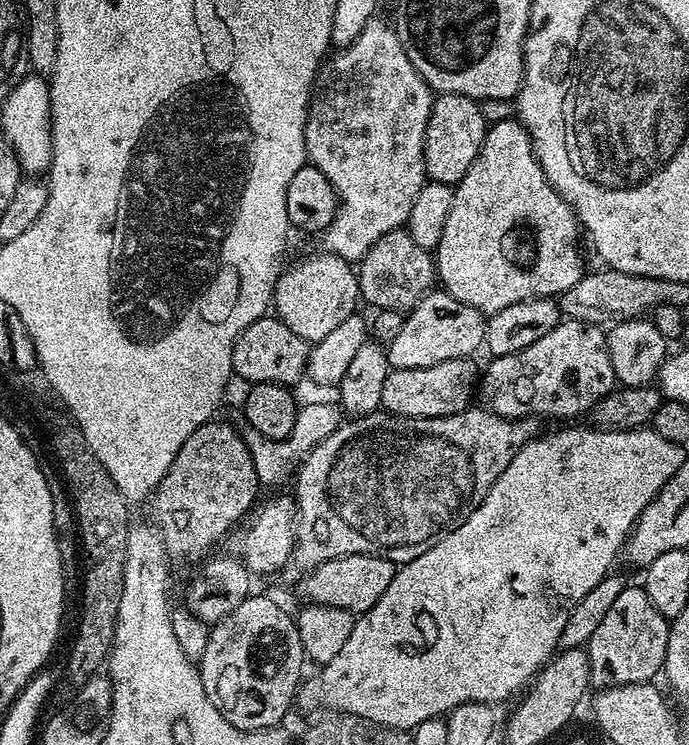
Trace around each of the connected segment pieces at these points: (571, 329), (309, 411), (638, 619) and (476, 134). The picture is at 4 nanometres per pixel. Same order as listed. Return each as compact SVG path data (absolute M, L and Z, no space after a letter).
M561 319L554 330L550 330L550 334L542 334L537 342L512 355L493 357L490 362L480 378L480 394L483 394L489 411L508 419L541 418L540 416L568 418L584 411L587 413L616 386L605 329L590 322Z
M335 403L332 404L308 404L305 408L303 405L296 413L296 425L292 434L284 440L271 440L258 434L258 430L254 430L254 426L250 426L242 418L235 421L234 427L246 442L246 450L250 450L250 462L254 462L254 474L263 487L265 484L268 488L276 488L287 480L289 483L293 479L294 471L304 463L304 459L312 453L314 446L330 438L330 434L334 434L334 430L340 428L342 412Z
M625 586L622 594L618 594L618 599L610 605L606 618L602 618L598 630L594 630L587 642L591 687L599 690L649 683L652 675L655 672L657 675L664 667L669 627L670 621L654 610L654 602L650 602L643 587Z
M445 92L437 95L432 102L430 122L426 126L424 139L424 175L434 184L460 183L460 179L470 170L478 150L482 150L484 135L490 124L484 119L483 110L477 101L462 94Z

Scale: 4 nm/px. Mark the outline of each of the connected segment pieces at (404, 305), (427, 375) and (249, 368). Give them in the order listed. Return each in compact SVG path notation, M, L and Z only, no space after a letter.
M404 228L390 230L390 234L382 234L364 257L358 262L360 277L360 298L366 305L373 304L373 309L394 310L408 313L420 299L433 291L437 283L436 261L429 249L418 246L414 238Z
M454 358L446 362L438 362L438 366L422 366L418 370L409 368L392 368L386 378L386 386L382 386L382 398L380 408L391 412L393 416L405 416L406 418L438 418L465 412L473 403L472 391L478 388L477 361L472 358Z
M265 314L242 334L234 342L232 351L232 370L237 377L248 380L249 385L254 384L282 384L293 386L301 379L305 379L308 371L308 354L310 351L309 341L298 338L290 326L286 326L275 315Z

